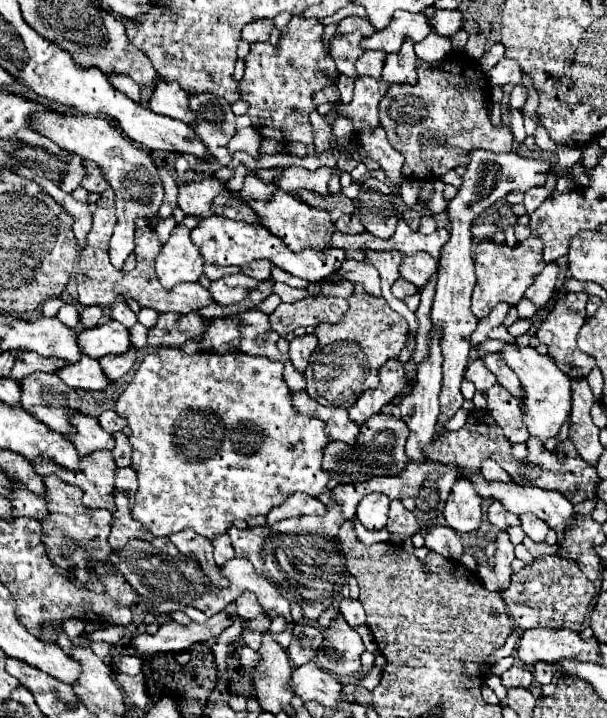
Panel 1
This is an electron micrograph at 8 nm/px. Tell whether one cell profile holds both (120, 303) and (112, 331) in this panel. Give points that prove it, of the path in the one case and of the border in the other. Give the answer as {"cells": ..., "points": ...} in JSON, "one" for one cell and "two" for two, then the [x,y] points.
{"cells":"two","points":[[108,319],[113,319],[117,322],[121,322],[121,324],[124,324],[127,328],[130,329]]}

